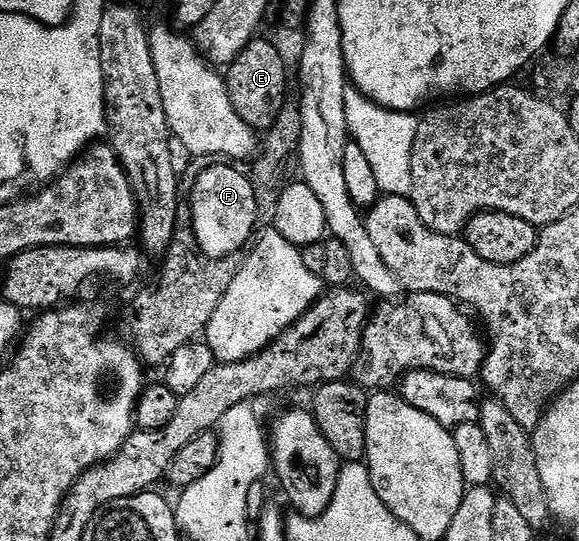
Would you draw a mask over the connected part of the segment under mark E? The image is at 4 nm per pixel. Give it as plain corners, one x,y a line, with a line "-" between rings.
256,38
248,42
245,50
226,69
225,81
229,102
249,127
268,130
274,125
285,105
283,95
287,92
287,64
283,56
267,40

